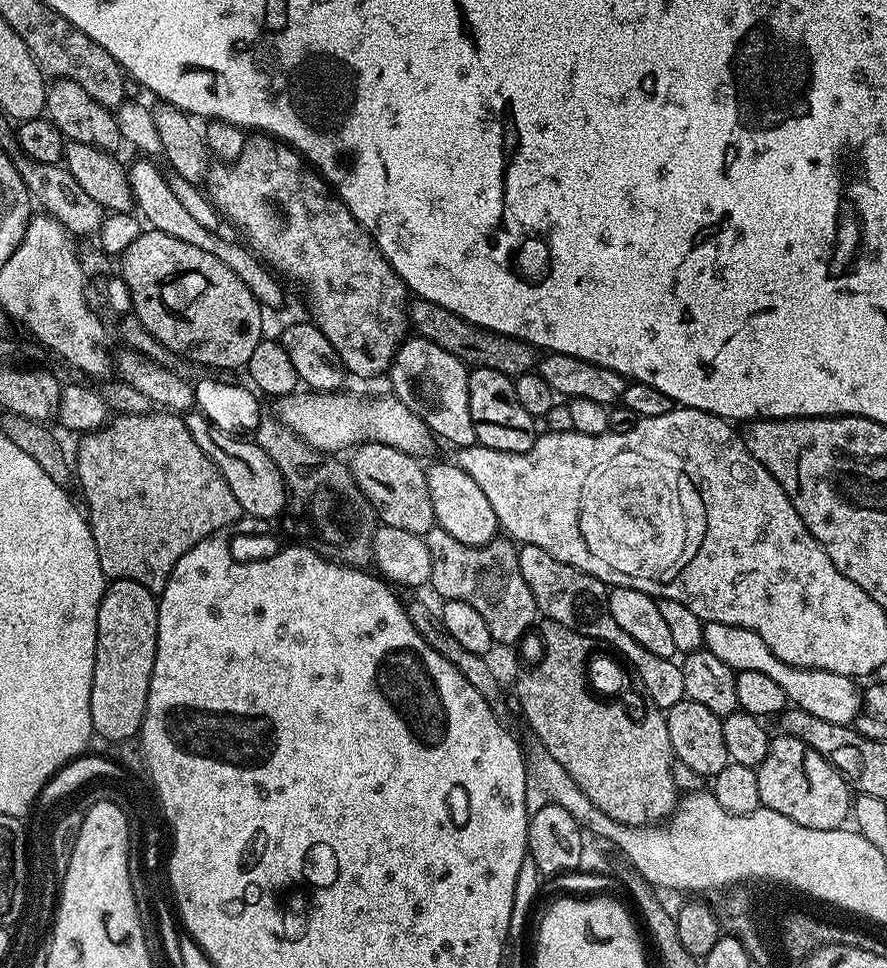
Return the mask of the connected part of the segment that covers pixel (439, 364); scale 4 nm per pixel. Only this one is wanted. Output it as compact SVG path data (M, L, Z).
M413 335L400 344L392 358L390 392L426 422L433 437L441 436L446 443L456 444L457 449L470 448L476 443L476 431L470 418L469 371L469 365L462 363L450 350Z

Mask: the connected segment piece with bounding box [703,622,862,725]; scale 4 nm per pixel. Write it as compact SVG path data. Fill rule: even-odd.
M707 622L704 624L703 647L714 654L714 658L726 662L726 666L730 666L735 673L759 670L761 674L774 678L774 682L782 686L789 705L806 710L806 714L814 714L814 718L822 718L822 722L851 725L860 713L862 692L859 687L856 689L857 681L853 677L821 668L797 668L795 664L782 662L754 630L726 622Z

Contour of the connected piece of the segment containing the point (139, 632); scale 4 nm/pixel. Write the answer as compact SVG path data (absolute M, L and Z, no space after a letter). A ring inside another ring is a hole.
M112 580L104 589L104 597L98 606L98 638L96 639L96 661L92 675L93 688L92 709L96 727L100 728L99 739L114 742L117 736L131 735L135 737L144 727L144 715L148 705L150 678L154 670L156 643L158 642L158 610L157 597L146 586L133 580Z

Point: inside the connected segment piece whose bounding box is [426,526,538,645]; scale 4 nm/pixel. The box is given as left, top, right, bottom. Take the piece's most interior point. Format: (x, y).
(488, 578)

